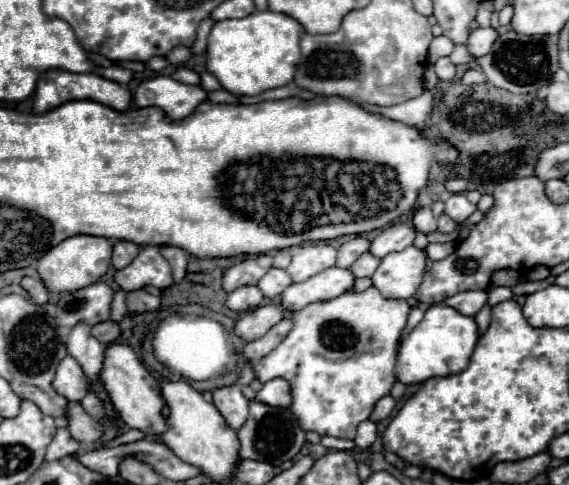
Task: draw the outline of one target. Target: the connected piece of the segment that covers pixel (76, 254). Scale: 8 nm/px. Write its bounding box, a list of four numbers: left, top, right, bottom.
[38,234,112,292]

